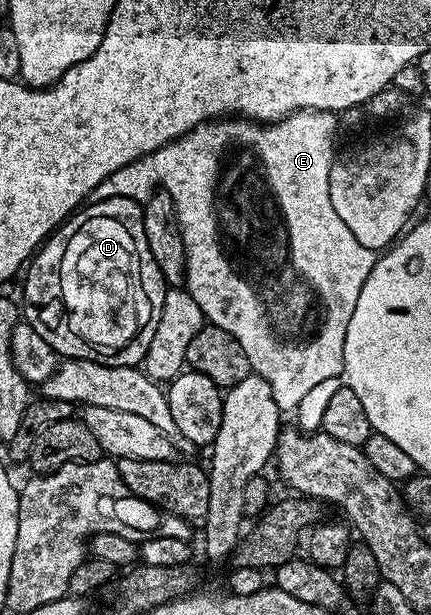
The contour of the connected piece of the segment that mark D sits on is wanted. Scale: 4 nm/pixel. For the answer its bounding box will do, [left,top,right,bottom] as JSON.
[23,198,166,367]

